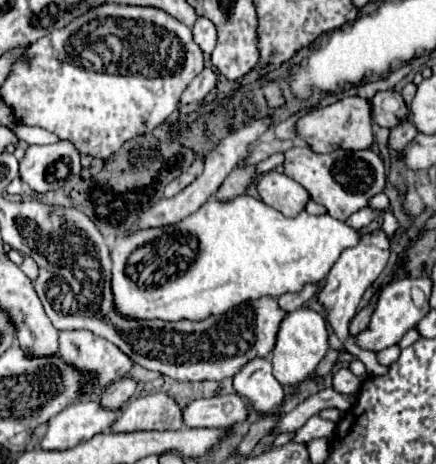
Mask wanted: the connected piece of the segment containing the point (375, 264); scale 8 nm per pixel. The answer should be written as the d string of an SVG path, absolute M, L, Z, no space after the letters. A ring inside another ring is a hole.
M378 230L378 232L372 232L372 234L362 236L362 240L358 242L358 246L344 250L344 252L340 254L338 262L332 266L330 274L326 276L324 286L322 286L320 292L318 292L318 302L322 304L322 308L324 308L324 312L326 312L326 320L328 320L328 324L332 326L334 334L336 334L340 340L350 338L348 326L350 326L350 320L352 320L352 318L356 316L356 312L358 312L362 294L374 284L374 280L376 280L376 278L380 276L380 272L386 268L388 256L390 256L390 242L388 242L386 234L384 234L382 230Z

